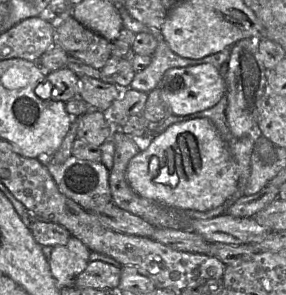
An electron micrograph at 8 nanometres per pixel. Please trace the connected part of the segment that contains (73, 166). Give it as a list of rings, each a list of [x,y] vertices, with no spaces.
[[[70,156],[63,163],[45,164],[58,189],[83,209],[91,211],[112,201],[109,170],[102,162]]]

